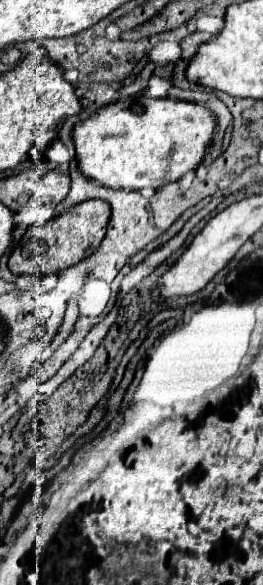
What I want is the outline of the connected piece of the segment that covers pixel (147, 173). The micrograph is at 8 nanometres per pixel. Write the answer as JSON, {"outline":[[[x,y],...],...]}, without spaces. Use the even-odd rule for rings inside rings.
{"outline":[[[133,95],[127,97],[125,101],[111,103],[107,107],[101,107],[91,119],[79,123],[73,129],[73,141],[75,141],[75,151],[77,151],[77,161],[81,173],[85,177],[113,189],[159,189],[163,185],[157,185],[161,181],[177,181],[183,177],[187,171],[195,171],[211,141],[213,133],[217,129],[217,119],[213,113],[197,103],[187,103],[187,101],[177,101],[177,99],[153,99],[147,95]]]}

